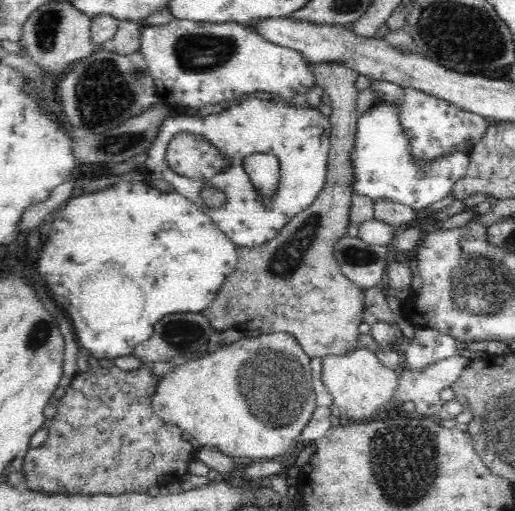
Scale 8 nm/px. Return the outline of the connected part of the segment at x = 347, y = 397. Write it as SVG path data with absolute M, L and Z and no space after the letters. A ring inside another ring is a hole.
M359 346L345 354L325 356L321 381L333 397L334 405L351 421L360 422L388 407L399 386L399 375L383 366L375 351Z

